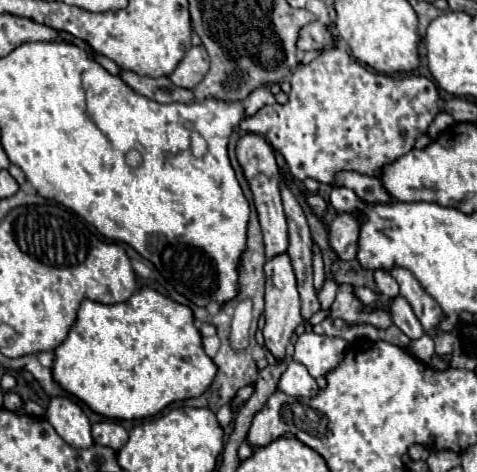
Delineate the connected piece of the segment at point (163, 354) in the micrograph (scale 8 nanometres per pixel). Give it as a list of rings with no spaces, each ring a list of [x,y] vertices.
[[[151,288],[135,292],[121,304],[99,304],[83,300],[75,324],[69,328],[67,338],[55,348],[53,376],[55,382],[85,402],[93,412],[109,420],[141,420],[161,412],[167,404],[201,396],[217,368],[203,352],[201,334],[193,326],[193,312],[187,306],[171,302]]]

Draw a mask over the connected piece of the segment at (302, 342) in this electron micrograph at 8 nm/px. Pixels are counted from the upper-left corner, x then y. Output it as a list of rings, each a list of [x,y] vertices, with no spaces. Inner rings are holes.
[[[303,332],[295,342],[293,360],[303,364],[313,378],[327,376],[339,360],[343,360],[347,342],[341,338],[319,336],[315,332]]]

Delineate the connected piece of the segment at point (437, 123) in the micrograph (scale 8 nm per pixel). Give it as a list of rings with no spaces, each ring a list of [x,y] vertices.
[[[439,112],[439,114],[435,116],[435,120],[433,120],[433,124],[429,126],[427,134],[435,140],[435,136],[439,136],[439,132],[443,132],[445,128],[453,126],[453,122],[455,122],[455,120],[451,120],[451,116],[447,116],[447,112]]]

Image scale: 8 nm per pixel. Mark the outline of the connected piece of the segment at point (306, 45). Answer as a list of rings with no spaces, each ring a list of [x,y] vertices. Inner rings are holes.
[[[315,20],[299,30],[299,40],[297,40],[297,50],[307,52],[315,48],[333,48],[333,36],[323,22]]]

